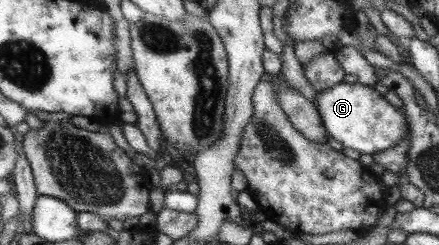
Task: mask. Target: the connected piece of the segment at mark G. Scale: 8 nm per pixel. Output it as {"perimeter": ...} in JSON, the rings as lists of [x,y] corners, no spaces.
{"perimeter":[[[341,81],[327,90],[317,91],[313,106],[329,136],[343,147],[353,148],[360,154],[371,155],[391,148],[409,130],[405,115],[385,101],[380,88],[363,86],[357,82],[349,84]]]}

